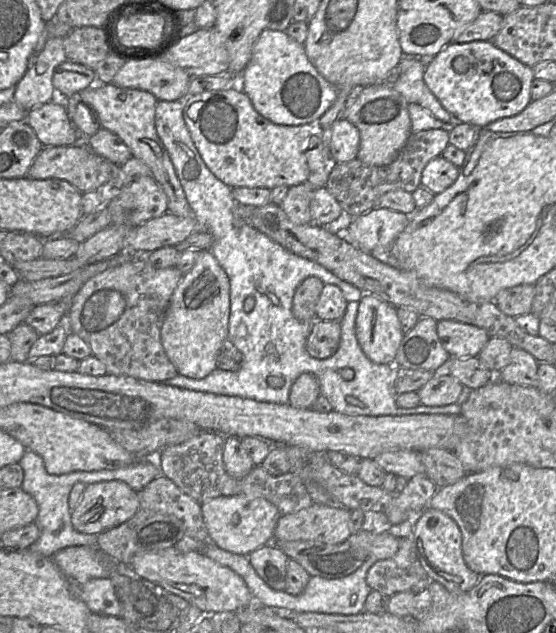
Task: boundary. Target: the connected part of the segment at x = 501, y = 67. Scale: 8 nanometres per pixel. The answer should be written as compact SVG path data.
M492 41L450 42L434 57L426 59L423 79L456 121L471 124L477 129L498 119L520 113L532 101L531 84L534 79L532 67L501 50Z

